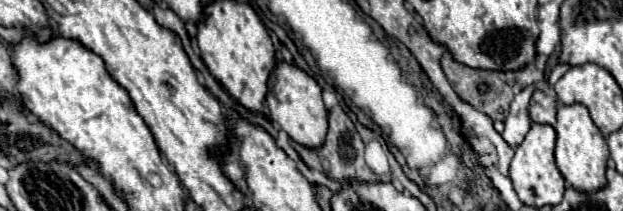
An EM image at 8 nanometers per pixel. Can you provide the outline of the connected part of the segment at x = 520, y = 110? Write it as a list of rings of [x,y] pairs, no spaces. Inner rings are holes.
[[[527,86],[511,102],[511,110],[509,110],[509,116],[505,118],[505,132],[503,132],[503,138],[511,148],[517,148],[531,128],[531,118],[529,118],[527,106],[529,106],[529,98],[531,98],[533,90],[535,90],[535,86]]]

